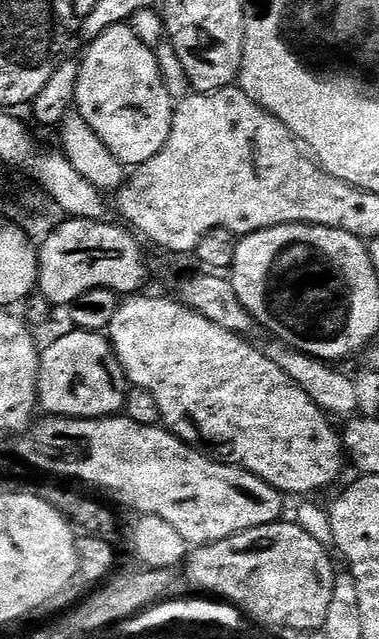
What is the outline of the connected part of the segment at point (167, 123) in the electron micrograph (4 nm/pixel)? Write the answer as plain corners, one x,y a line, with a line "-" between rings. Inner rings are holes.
131,23
110,26
97,40
87,45
88,53
80,60
78,90
75,107
105,148
109,148
125,166
139,166
150,162
166,146
172,130
174,101
166,90
153,49
143,44
142,38
132,29

